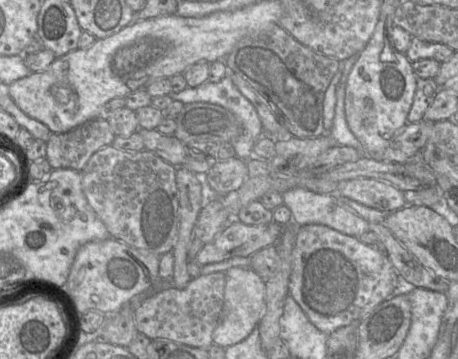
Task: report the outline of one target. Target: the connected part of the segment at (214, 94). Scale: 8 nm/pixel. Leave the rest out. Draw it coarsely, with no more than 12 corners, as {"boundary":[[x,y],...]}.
{"boundary":[[230,76],[207,80],[169,96],[184,104],[207,102],[231,111],[242,133],[236,156],[252,157],[264,134],[252,103]]}

